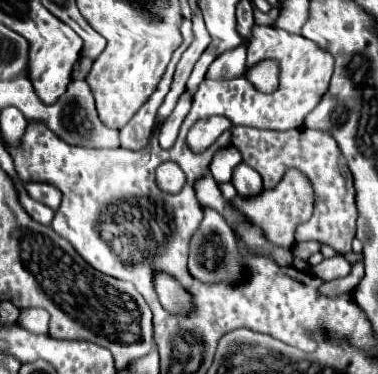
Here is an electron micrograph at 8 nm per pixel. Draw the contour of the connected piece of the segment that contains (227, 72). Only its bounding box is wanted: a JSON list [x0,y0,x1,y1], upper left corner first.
[207,45,245,79]

